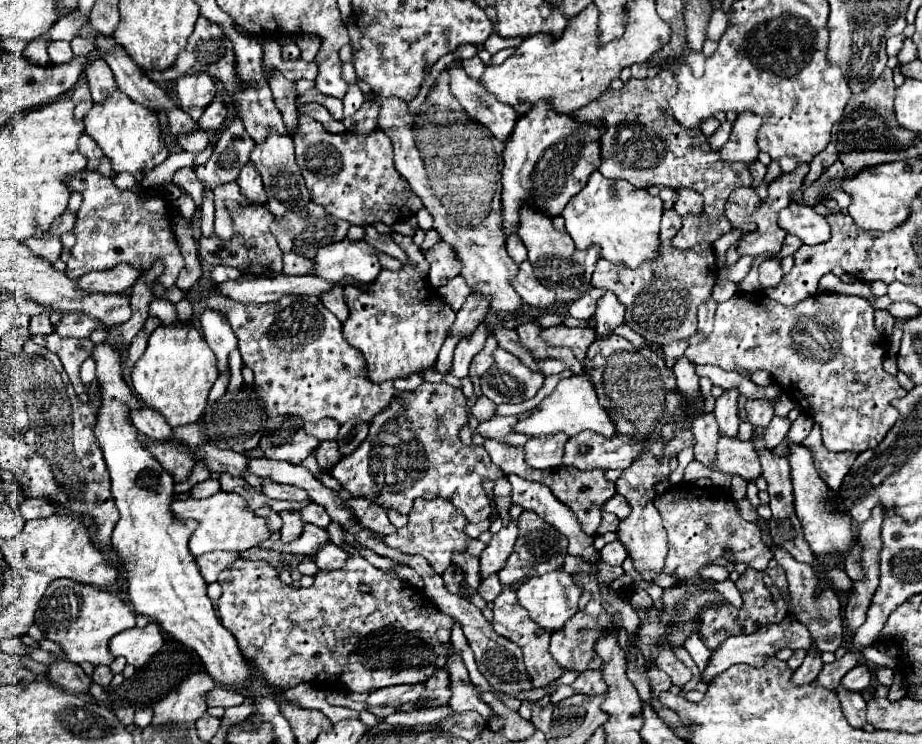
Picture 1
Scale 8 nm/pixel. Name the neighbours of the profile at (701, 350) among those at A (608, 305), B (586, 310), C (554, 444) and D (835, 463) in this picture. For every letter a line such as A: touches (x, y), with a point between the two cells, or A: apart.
A: apart
B: apart
C: apart
D: touches (829, 449)

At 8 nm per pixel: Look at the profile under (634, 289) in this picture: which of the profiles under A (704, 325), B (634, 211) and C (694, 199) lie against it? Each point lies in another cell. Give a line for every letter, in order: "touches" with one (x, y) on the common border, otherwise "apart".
A: touches (697, 311)
B: touches (644, 260)
C: touches (677, 213)

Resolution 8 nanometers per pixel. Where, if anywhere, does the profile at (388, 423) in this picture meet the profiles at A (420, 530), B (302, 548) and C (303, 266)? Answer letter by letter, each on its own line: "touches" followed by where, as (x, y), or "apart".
A: touches (443, 498)
B: apart
C: apart

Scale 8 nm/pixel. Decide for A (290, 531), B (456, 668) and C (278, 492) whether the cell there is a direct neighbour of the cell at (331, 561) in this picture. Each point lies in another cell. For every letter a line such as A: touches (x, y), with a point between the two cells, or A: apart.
A: apart
B: apart
C: apart

